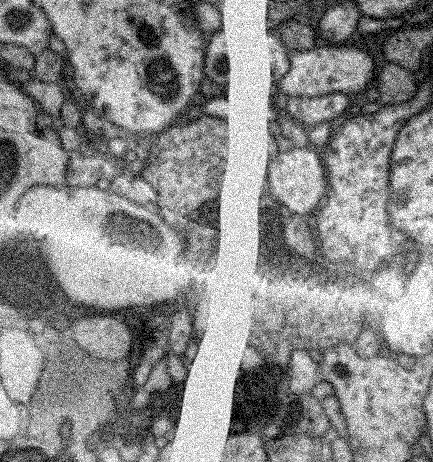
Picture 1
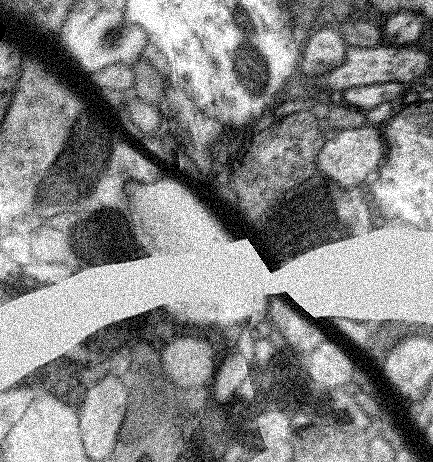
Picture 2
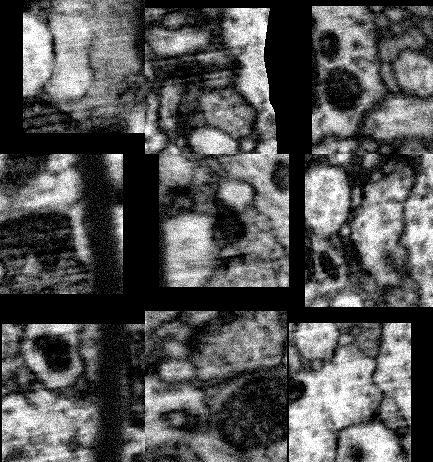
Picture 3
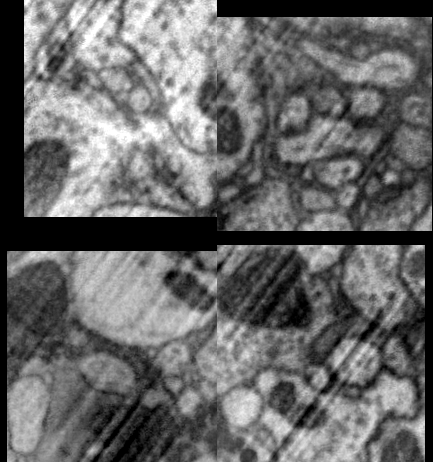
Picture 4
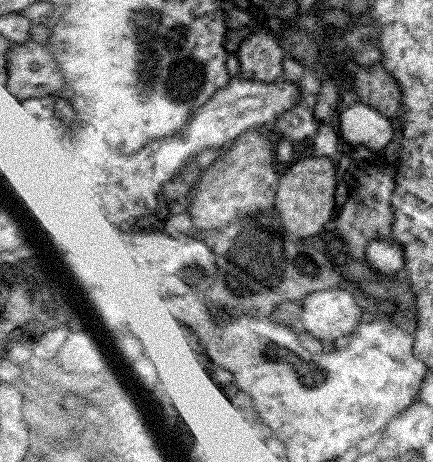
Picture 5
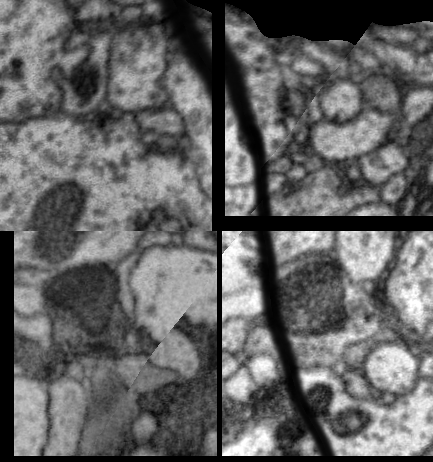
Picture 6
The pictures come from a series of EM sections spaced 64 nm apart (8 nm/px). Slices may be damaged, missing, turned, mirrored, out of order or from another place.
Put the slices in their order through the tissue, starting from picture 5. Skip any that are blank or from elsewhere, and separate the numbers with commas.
5, 3, 6, 4, 2, 1

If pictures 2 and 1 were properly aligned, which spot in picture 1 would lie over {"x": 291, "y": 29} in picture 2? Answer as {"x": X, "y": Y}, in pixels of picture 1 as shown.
{"x": 194, "y": 30}

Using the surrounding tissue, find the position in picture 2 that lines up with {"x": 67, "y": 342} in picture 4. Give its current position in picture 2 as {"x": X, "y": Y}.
{"x": 148, "y": 331}

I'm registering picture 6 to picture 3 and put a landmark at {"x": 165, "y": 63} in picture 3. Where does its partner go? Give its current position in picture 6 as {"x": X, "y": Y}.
{"x": 408, "y": 89}

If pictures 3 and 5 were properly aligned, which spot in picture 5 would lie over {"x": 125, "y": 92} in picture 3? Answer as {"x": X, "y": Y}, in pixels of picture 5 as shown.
{"x": 57, "y": 456}

